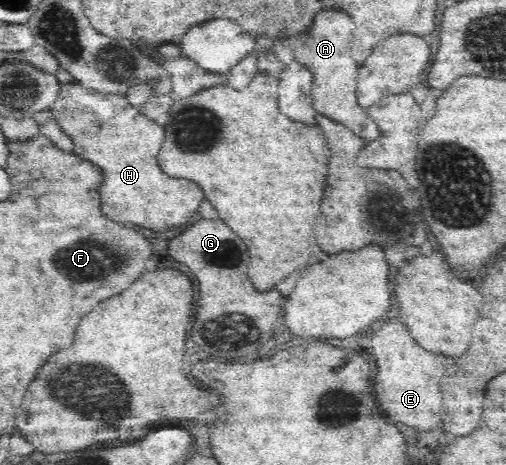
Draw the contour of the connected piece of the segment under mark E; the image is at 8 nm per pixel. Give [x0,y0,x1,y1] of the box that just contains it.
[371,323,455,431]

